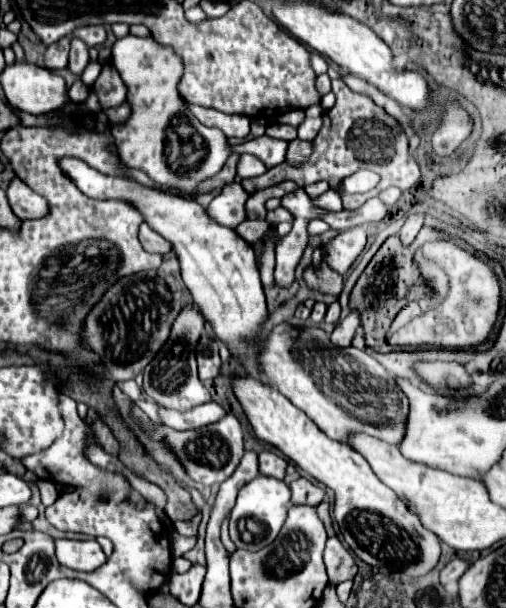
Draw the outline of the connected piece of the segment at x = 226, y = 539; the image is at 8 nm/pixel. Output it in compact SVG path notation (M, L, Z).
M228 516L223 521L223 524L221 525L221 541L222 541L225 549L229 553L229 556L231 556L236 551L237 548L236 548L235 544L232 542L232 540L230 539L229 523L228 523L229 518L230 518L230 516Z

